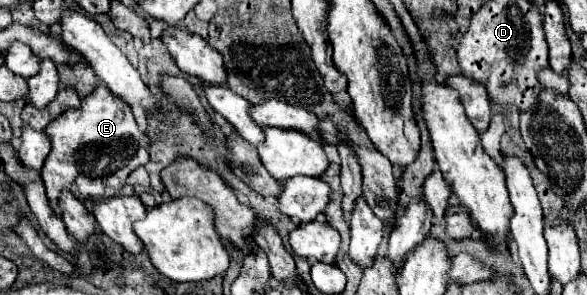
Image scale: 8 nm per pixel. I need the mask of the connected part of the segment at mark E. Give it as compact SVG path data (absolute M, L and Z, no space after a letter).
M97 84L95 90L81 100L79 108L67 108L59 118L55 118L45 128L45 132L25 126L21 140L23 144L17 150L21 162L25 162L29 168L35 170L41 170L45 162L45 168L41 170L41 178L51 206L57 204L57 196L61 188L69 188L77 192L75 180L81 174L81 164L99 164L101 166L99 170L103 170L101 180L105 192L111 192L109 196L117 194L125 186L127 176L135 168L145 166L149 162L149 144L151 144L149 136L139 130L139 124L135 122L131 108L125 106L121 98L113 96L105 84Z

